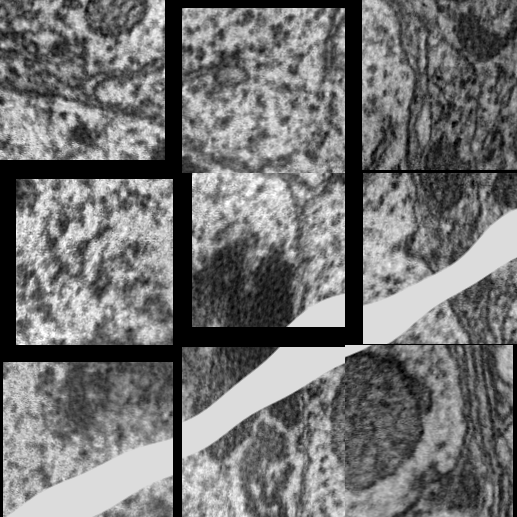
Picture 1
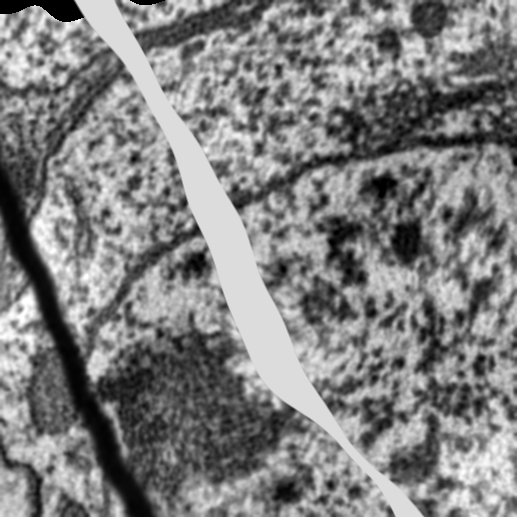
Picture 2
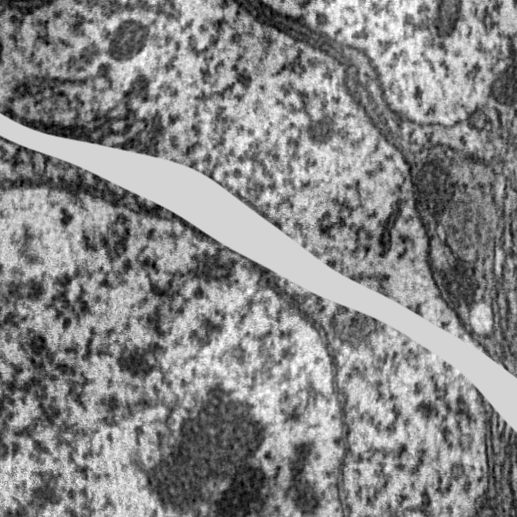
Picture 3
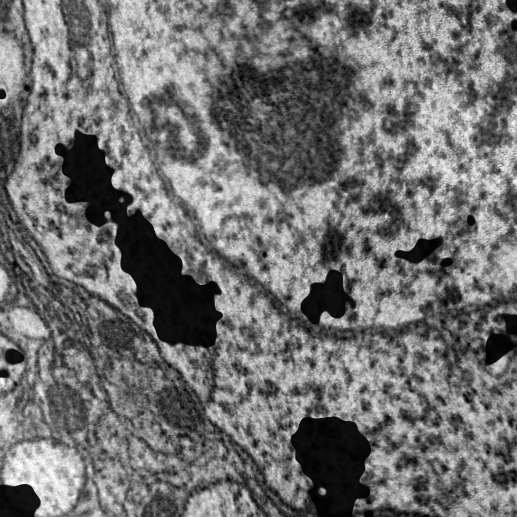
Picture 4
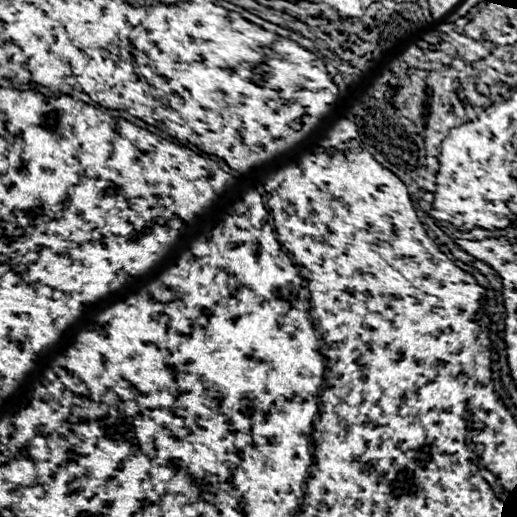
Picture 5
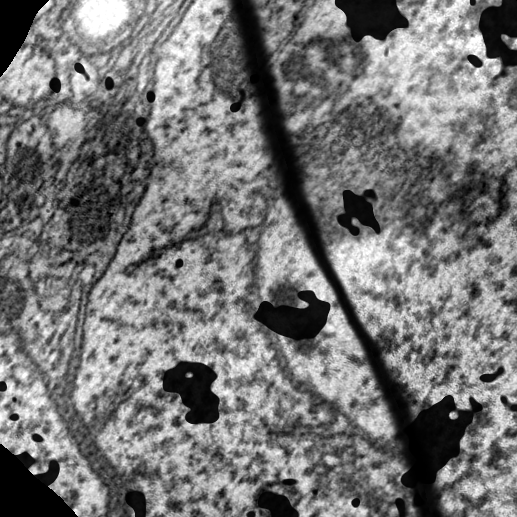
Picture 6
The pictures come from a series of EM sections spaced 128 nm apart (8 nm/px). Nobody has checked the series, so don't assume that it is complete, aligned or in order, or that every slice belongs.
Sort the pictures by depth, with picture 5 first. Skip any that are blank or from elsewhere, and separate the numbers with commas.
5, 3, 4, 2, 6, 1

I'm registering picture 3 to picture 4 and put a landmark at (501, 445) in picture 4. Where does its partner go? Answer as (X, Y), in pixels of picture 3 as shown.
(160, 35)

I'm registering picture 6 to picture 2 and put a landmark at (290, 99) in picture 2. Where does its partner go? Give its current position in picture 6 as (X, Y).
(233, 425)

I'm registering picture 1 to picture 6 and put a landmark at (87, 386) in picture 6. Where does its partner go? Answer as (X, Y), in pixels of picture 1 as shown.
(373, 15)

